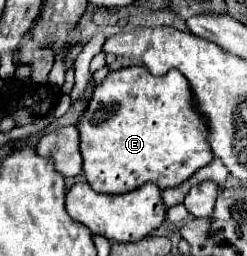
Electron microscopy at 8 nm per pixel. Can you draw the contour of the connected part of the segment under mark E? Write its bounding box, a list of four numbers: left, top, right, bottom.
[79,66,213,194]

